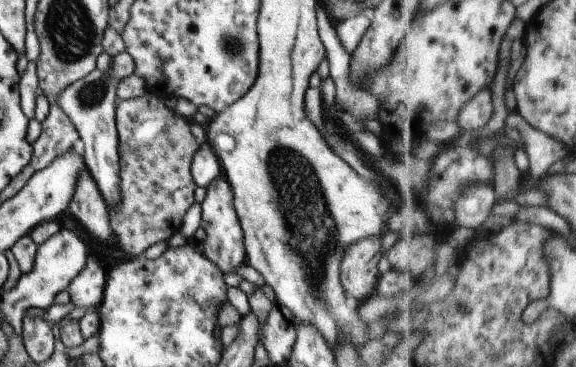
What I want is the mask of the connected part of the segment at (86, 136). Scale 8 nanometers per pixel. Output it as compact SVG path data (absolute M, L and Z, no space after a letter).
M125 51L114 54L106 71L93 69L87 76L77 79L58 94L59 108L71 120L78 137L84 144L82 159L88 173L101 191L109 211L116 211L120 194L118 193L118 160L117 135L114 117L113 100L116 97L116 86L120 80L134 73L134 62Z

